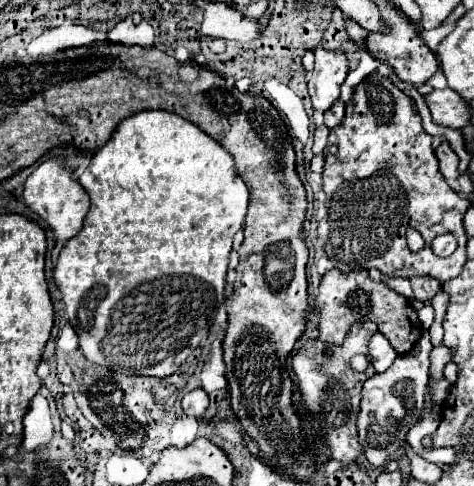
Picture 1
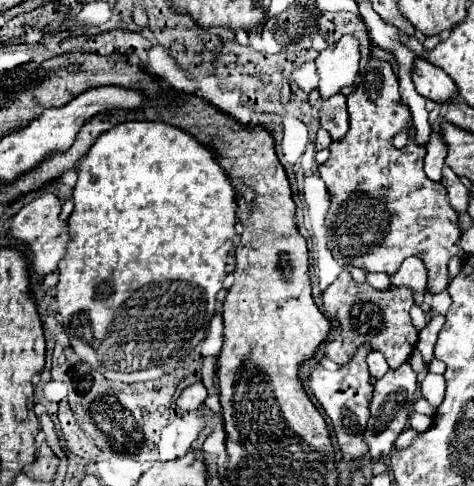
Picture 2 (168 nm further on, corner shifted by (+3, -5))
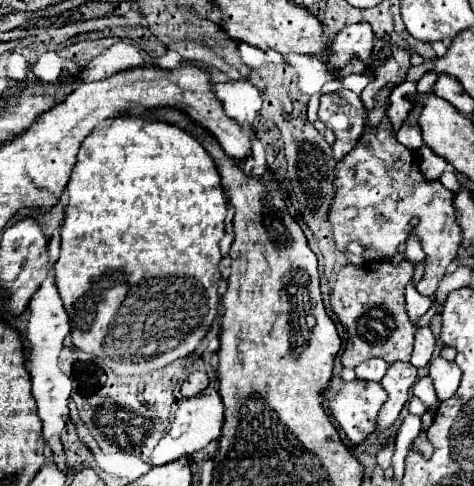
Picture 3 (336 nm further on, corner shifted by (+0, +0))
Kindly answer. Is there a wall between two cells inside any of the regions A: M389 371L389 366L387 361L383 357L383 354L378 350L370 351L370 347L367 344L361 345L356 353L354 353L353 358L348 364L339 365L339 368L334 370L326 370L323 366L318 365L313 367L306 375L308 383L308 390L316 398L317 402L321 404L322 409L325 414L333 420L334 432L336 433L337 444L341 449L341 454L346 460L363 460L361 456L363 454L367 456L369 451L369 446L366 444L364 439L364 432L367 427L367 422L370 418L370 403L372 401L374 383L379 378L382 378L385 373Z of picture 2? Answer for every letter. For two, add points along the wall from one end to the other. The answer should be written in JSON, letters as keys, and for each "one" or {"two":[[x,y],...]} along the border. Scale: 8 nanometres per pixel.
{"A":{"two":[[370,351],[365,357],[365,365],[368,374],[373,380]]}}

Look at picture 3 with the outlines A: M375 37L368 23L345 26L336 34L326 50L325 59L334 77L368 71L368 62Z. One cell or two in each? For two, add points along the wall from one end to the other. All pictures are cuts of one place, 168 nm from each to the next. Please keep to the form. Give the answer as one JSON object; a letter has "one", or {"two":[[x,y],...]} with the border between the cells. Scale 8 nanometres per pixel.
{"A":{"two":[[367,65],[358,58],[354,58],[340,70],[333,73]]}}

